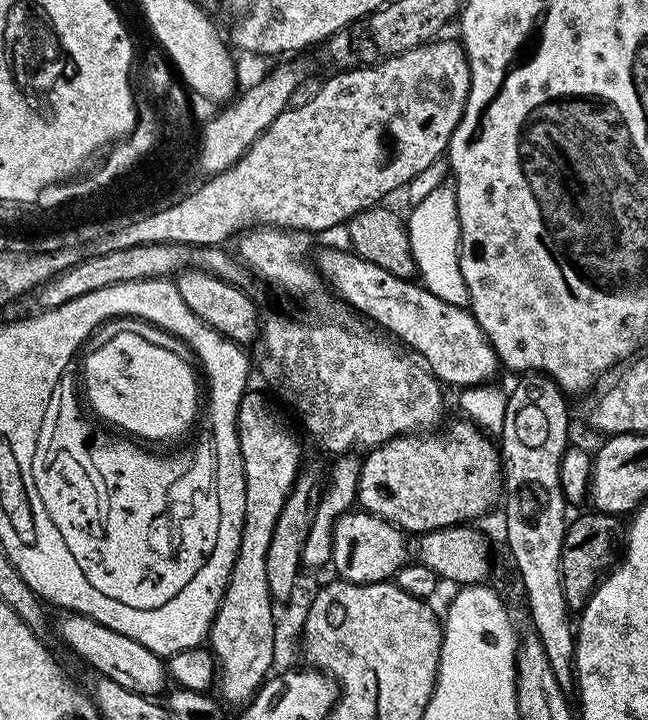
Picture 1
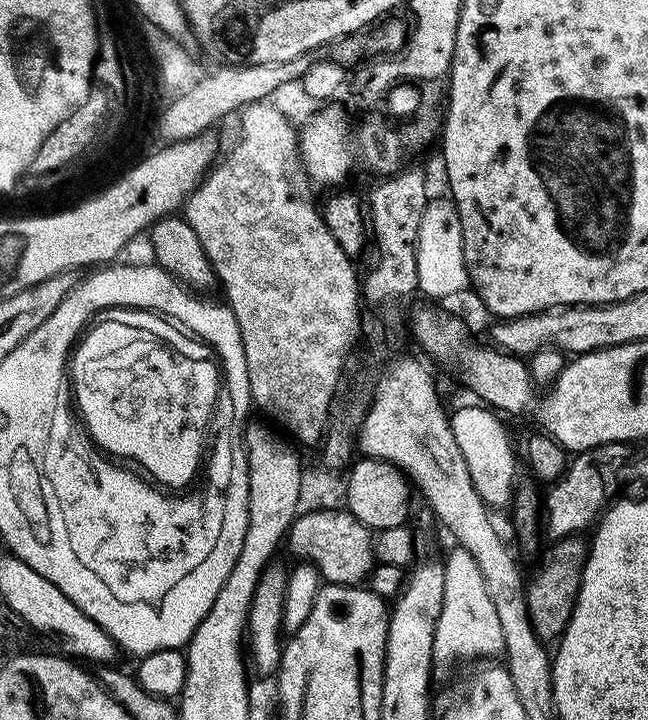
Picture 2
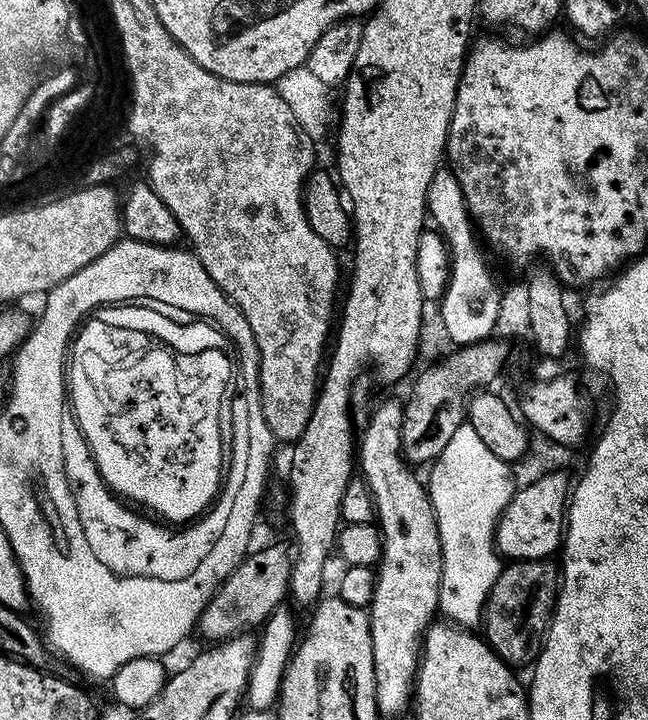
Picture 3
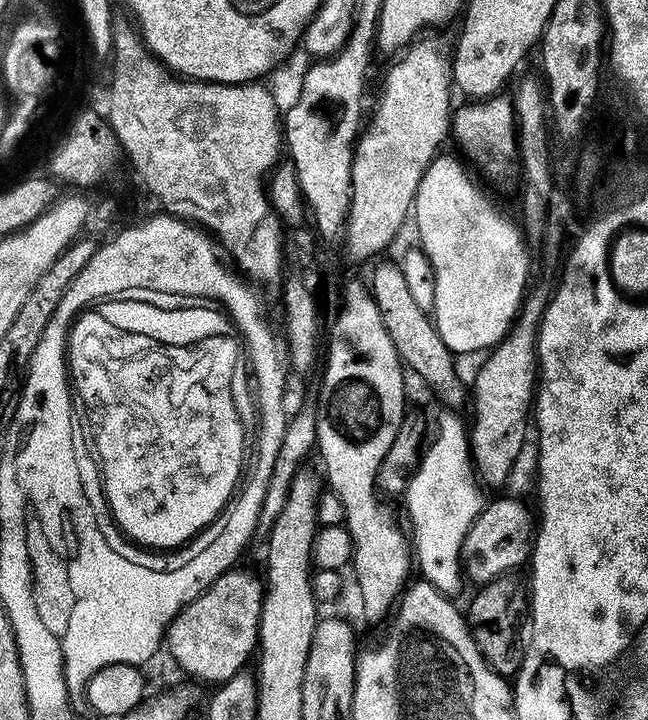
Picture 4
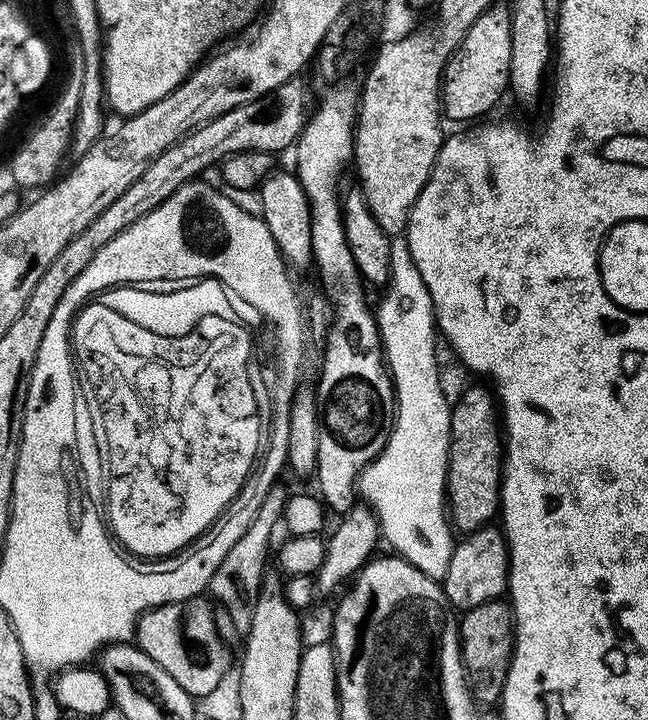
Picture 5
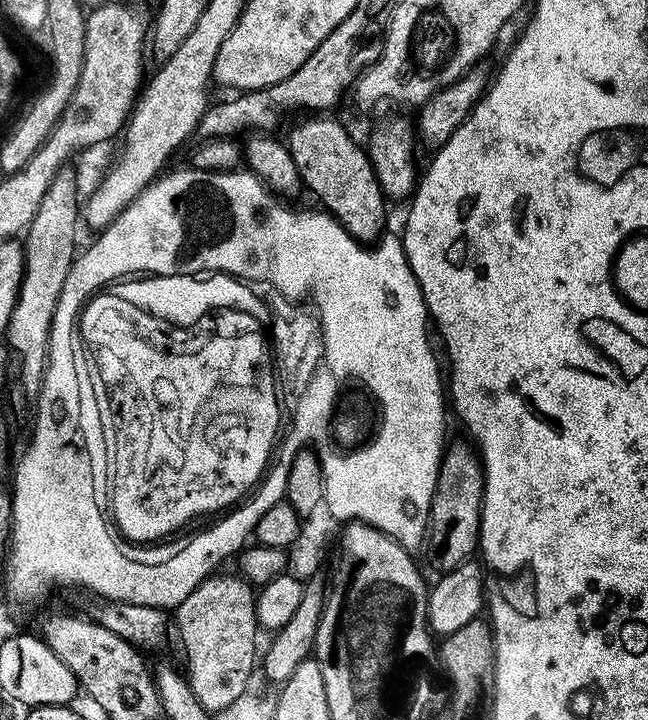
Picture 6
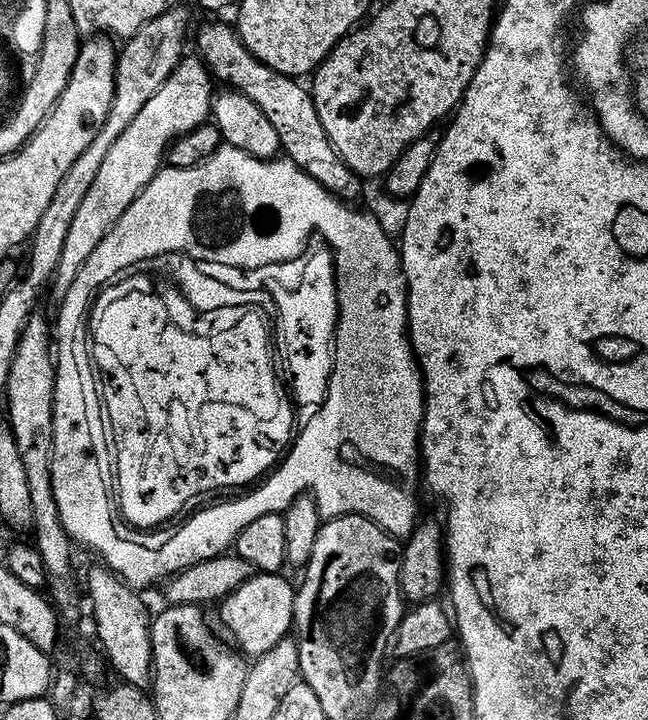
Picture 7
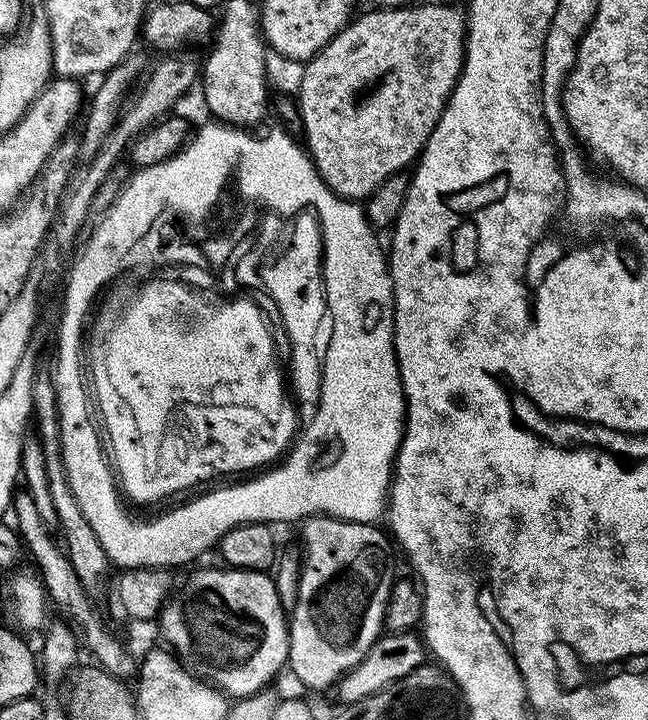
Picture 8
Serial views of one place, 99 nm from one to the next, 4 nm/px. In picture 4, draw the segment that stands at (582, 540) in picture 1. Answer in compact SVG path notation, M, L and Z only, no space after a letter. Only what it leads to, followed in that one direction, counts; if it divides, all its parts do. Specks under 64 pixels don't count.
M509 574L483 585L466 607L468 629L486 662L500 676L512 678L519 673L522 663L522 644L516 639L520 627L525 627L530 612L530 592L520 574Z

